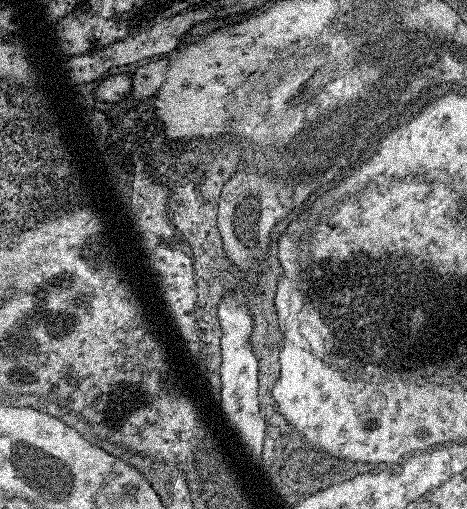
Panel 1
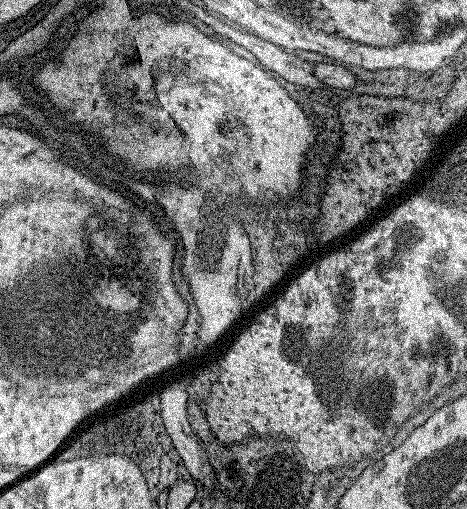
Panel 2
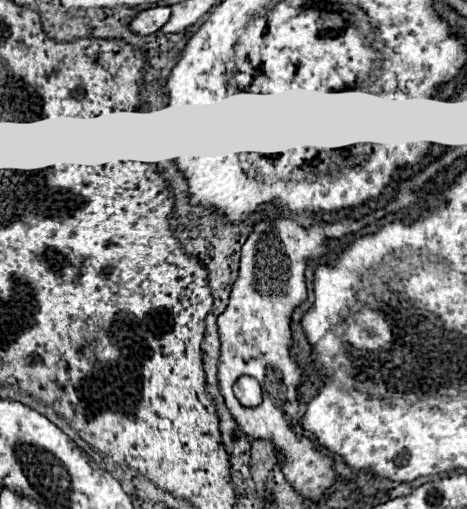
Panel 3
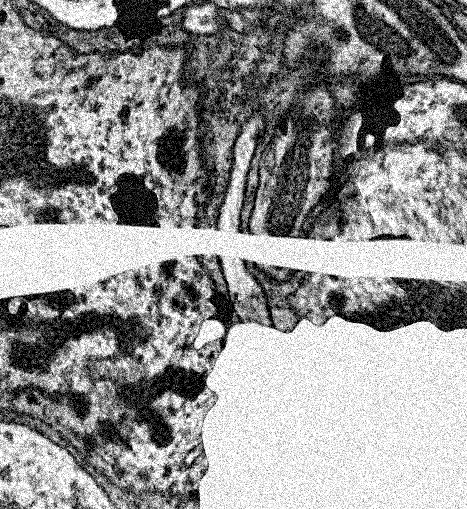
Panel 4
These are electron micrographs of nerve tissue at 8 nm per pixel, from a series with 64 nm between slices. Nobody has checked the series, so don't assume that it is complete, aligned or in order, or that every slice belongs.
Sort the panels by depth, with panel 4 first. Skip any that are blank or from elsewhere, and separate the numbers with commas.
4, 1, 2, 3

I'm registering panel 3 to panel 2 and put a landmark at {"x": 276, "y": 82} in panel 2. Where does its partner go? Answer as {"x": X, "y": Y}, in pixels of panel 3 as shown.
{"x": 209, "y": 24}

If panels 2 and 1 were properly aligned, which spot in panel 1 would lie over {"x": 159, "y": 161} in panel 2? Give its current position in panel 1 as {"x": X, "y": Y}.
{"x": 289, "y": 170}

